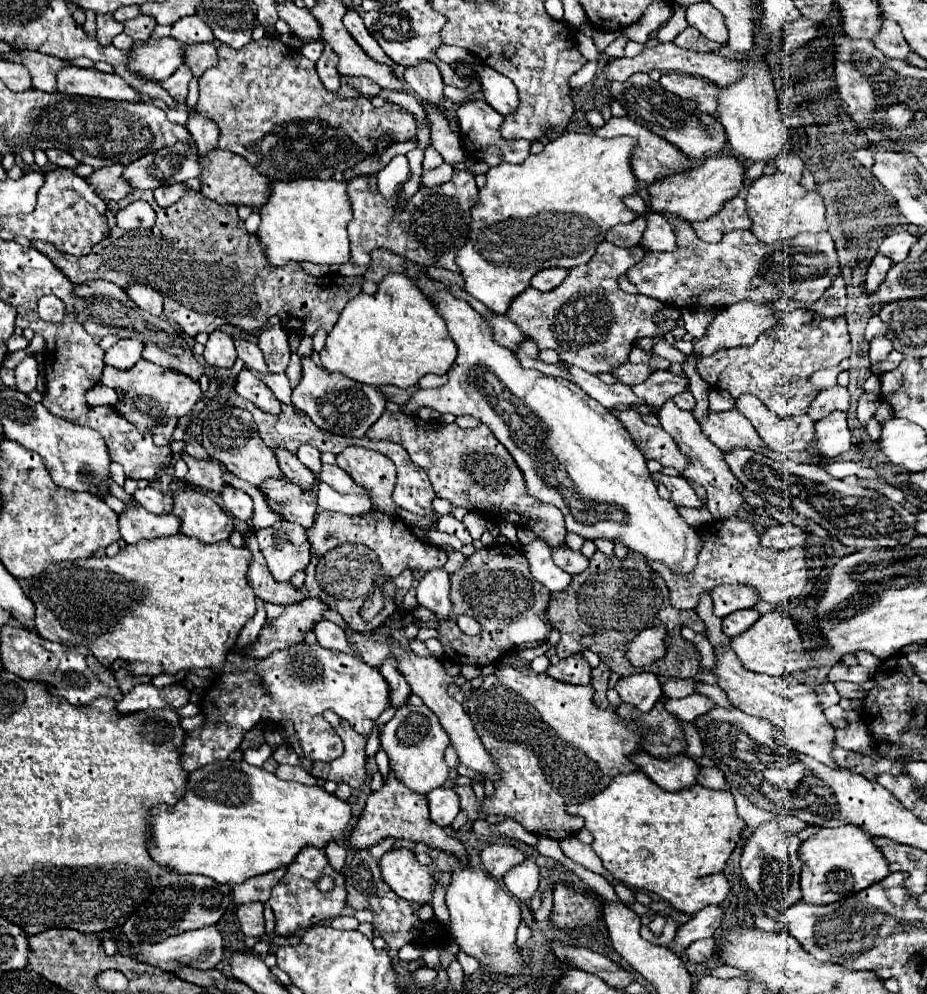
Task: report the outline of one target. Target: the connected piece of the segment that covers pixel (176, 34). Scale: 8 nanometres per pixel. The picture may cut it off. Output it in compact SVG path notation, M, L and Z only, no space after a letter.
M199 16L181 18L171 28L171 36L183 44L203 44L213 40L213 32Z

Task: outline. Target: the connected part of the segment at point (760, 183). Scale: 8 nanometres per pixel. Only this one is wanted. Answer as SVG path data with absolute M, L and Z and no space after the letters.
M783 172L771 176L759 176L747 190L745 202L753 220L751 232L765 244L775 244L787 238L793 238L801 232L823 232L827 230L825 222L825 204L817 192L807 192L801 184L791 180Z

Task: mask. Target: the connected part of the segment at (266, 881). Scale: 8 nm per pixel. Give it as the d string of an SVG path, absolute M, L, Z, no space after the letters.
M281 868L269 874L261 874L257 878L249 878L237 886L233 886L235 904L251 904L251 902L267 902L271 894L271 884L281 878Z

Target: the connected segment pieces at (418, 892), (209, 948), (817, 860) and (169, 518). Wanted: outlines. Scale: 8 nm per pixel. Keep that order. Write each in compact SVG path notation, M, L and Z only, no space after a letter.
M393 848L381 858L379 866L383 880L397 896L415 904L431 904L435 876L427 866L417 862L411 850Z
M205 926L205 928L199 928L199 930L191 930L191 932L185 932L185 934L177 934L177 936L171 936L159 944L149 944L149 946L135 946L135 954L127 954L127 956L133 956L141 962L149 962L149 964L155 964L167 972L173 972L177 966L193 966L193 968L215 968L221 958L223 958L223 932L217 928L217 926Z
M855 824L821 828L815 836L801 842L799 858L803 860L801 902L815 906L833 904L849 894L865 890L889 874L889 864L883 852L873 844L873 838Z
M125 504L125 512L119 516L121 538L127 544L135 544L143 538L173 536L179 532L179 518L173 514L151 514L141 504Z

